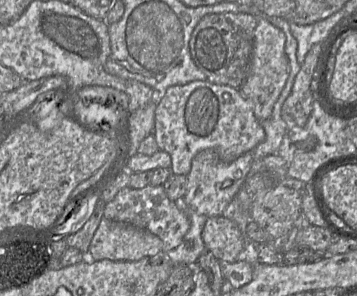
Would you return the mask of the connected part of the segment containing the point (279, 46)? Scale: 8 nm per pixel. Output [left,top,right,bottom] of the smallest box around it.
[240,18,289,120]

